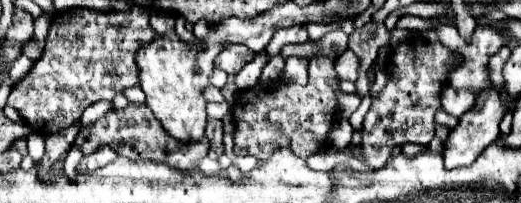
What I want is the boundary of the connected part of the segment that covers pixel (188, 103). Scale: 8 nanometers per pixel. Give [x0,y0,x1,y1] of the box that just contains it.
[136,33,220,141]

